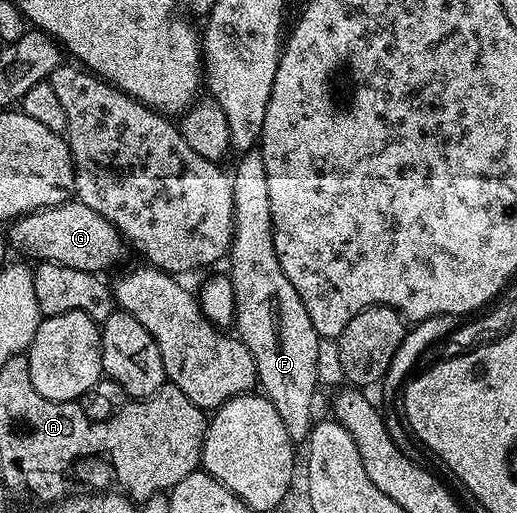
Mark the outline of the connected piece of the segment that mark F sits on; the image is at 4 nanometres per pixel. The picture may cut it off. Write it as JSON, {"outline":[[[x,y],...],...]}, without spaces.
{"outline":[[[260,150],[246,151],[240,156],[237,168],[232,168],[231,178],[235,193],[235,217],[233,218],[233,244],[229,246],[227,256],[227,274],[235,289],[235,331],[242,343],[247,345],[251,357],[255,361],[257,382],[266,399],[275,405],[283,425],[287,429],[287,437],[295,445],[308,440],[309,430],[315,420],[310,414],[310,398],[319,389],[317,383],[317,362],[321,359],[322,340],[315,325],[311,325],[311,317],[307,317],[307,309],[303,309],[303,301],[287,281],[287,273],[283,273],[283,265],[279,265],[279,257],[275,253],[273,240],[273,214],[271,213],[271,192],[267,186],[267,165],[263,165]]]}

